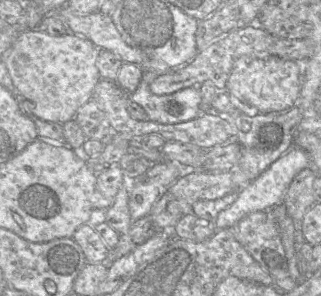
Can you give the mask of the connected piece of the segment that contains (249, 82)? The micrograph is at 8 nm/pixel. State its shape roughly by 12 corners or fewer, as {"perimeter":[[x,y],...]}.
{"perimeter":[[243,56],[226,83],[258,114],[297,104],[302,65]]}

